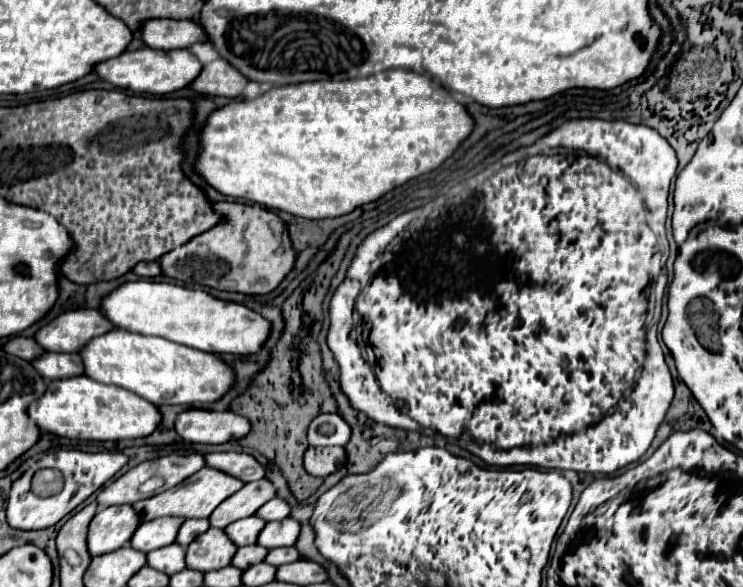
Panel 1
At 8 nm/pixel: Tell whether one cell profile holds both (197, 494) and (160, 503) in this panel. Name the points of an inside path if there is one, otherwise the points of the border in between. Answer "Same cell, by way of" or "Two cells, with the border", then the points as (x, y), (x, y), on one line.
Same cell, by way of (178, 494)

